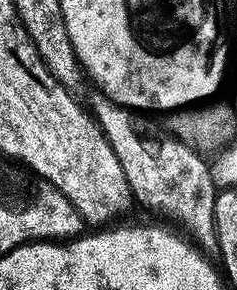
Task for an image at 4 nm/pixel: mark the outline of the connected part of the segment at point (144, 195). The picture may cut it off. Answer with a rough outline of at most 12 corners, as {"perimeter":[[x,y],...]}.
{"perimeter":[[102,94],[135,204],[218,253],[220,189],[189,145]]}

